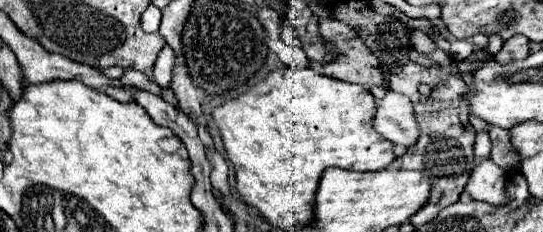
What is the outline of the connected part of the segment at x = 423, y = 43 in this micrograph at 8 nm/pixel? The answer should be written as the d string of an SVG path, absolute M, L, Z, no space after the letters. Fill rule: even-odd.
M409 27L409 41L411 41L411 45L413 45L417 51L421 51L421 53L433 51L433 49L437 47L431 37L427 37L423 31L413 29L413 27Z

